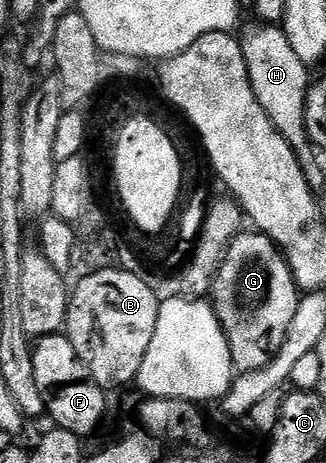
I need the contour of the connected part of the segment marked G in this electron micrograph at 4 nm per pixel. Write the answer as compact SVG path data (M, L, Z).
M241 231L230 243L210 294L210 301L215 306L217 317L228 336L233 363L240 373L252 373L255 369L265 369L273 356L279 353L284 346L286 331L294 319L301 298L289 258L265 233L251 232Z

